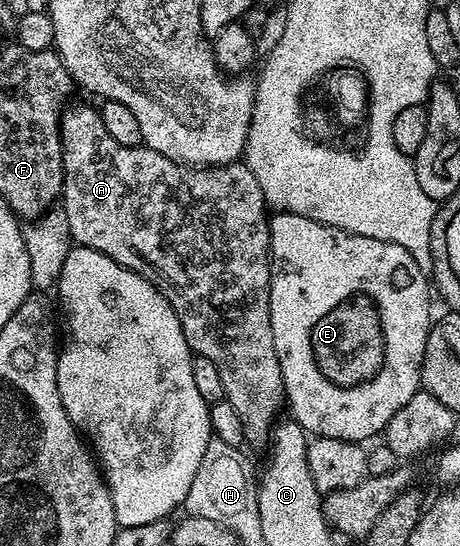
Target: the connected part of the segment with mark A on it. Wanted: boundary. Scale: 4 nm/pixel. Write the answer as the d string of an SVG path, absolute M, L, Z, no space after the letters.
M69 104L64 112L60 115L60 138L64 144L64 191L62 194L62 212L66 223L68 224L69 238L76 245L85 245L94 251L102 251L102 255L110 255L110 259L114 259L114 263L122 263L122 267L126 267L130 271L134 271L138 275L142 275L149 281L155 289L165 297L170 303L170 307L174 307L174 315L178 315L178 323L182 323L182 335L186 335L186 343L192 349L193 354L198 357L210 359L210 363L214 363L214 367L218 367L218 375L222 379L222 387L224 388L224 400L228 401L234 411L238 414L238 419L242 420L242 431L245 444L250 448L260 449L269 444L271 440L272 430L275 428L279 411L283 410L286 398L284 396L284 380L282 379L282 367L278 363L278 351L274 351L274 331L270 323L270 279L272 278L272 227L270 224L270 206L262 195L262 187L258 187L258 179L254 179L254 171L248 169L247 164L233 163L230 165L213 165L211 167L193 167L181 164L178 161L171 161L166 155L162 155L158 151L145 147L143 144L134 147L122 147L122 143L118 143L114 139L110 139L109 133L106 131L106 123L102 123L99 108L91 109L88 105Z

